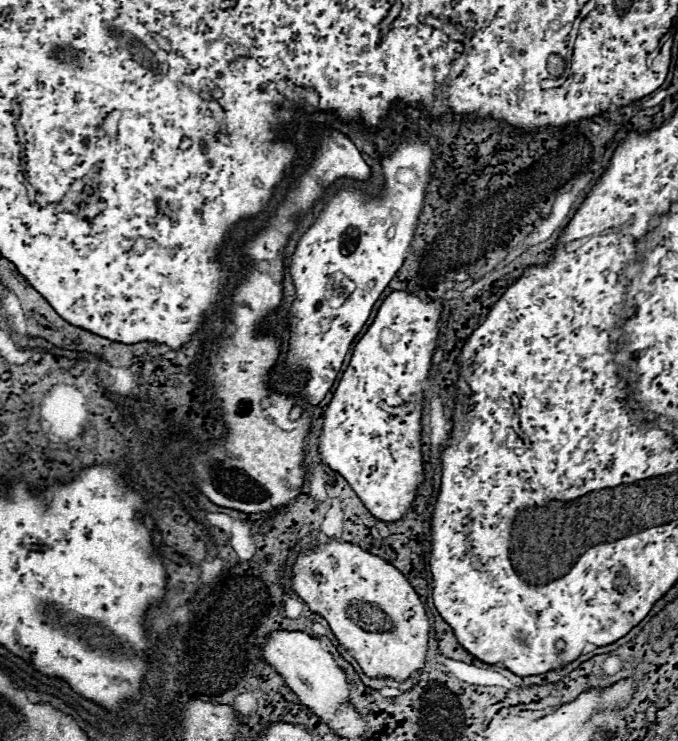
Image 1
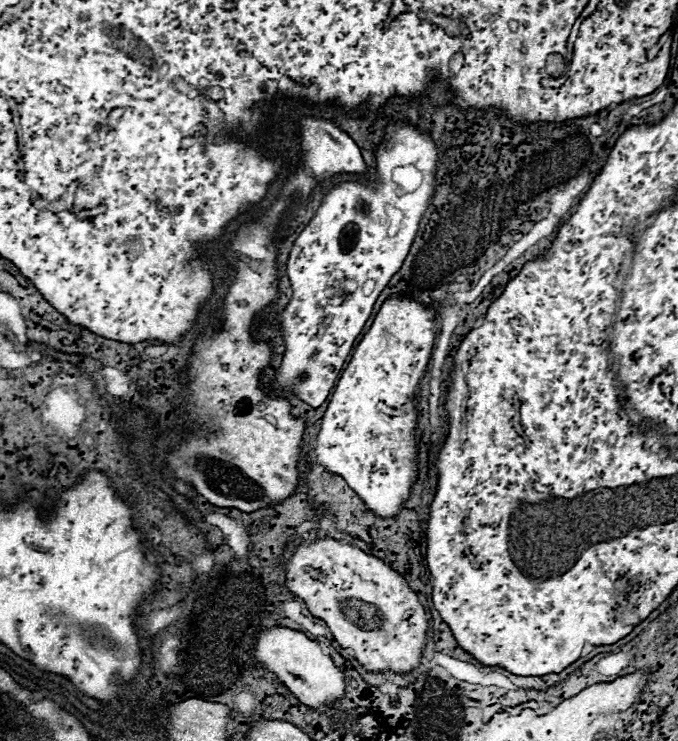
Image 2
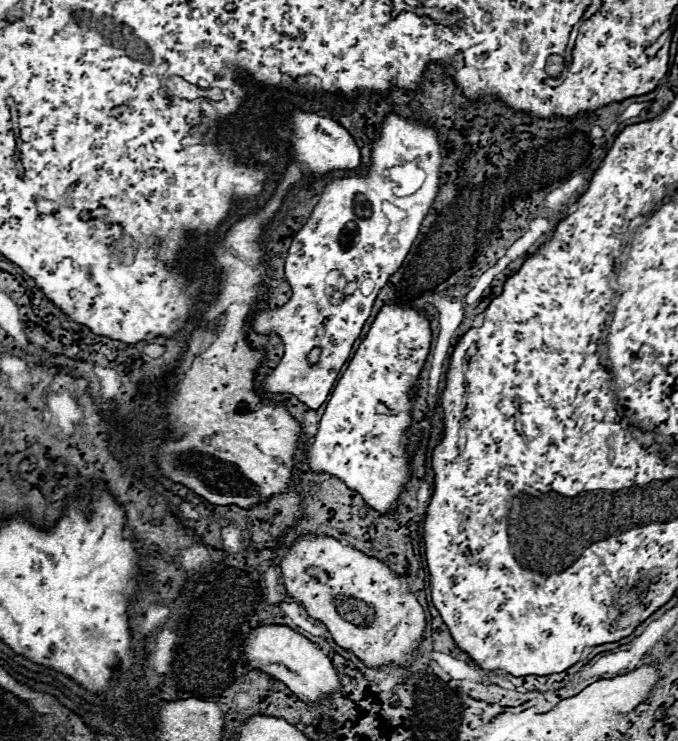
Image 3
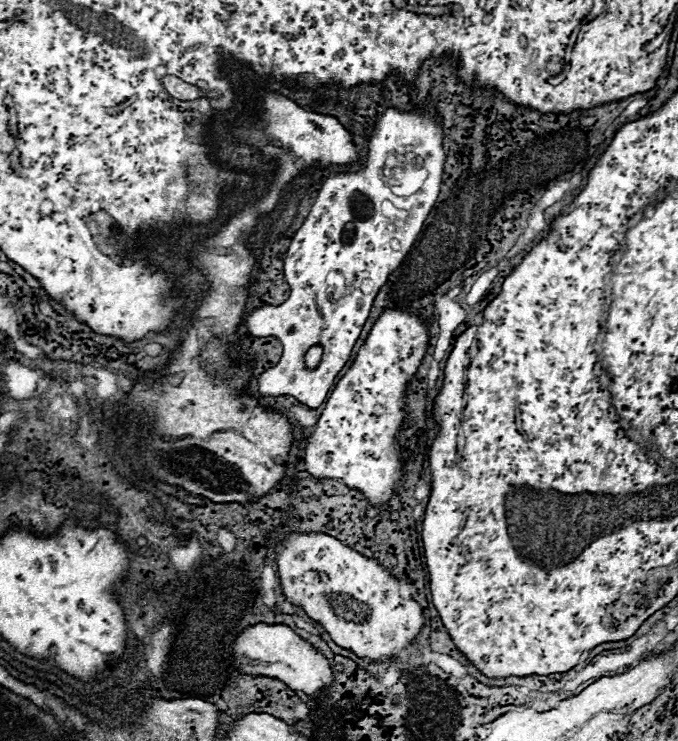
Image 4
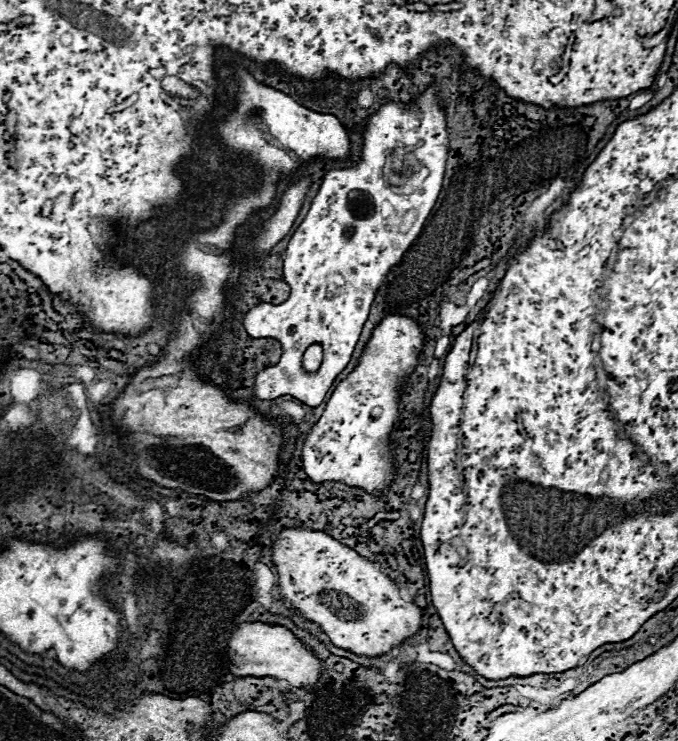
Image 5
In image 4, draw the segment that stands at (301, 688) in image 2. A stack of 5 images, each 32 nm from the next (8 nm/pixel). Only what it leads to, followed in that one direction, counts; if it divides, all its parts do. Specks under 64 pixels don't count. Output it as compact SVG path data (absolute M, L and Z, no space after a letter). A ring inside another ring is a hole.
M256 624L238 634L234 642L238 664L246 674L262 674L288 684L294 692L304 692L308 698L316 698L322 690L334 686L334 672L328 658L320 654L308 640L298 636L284 624Z

